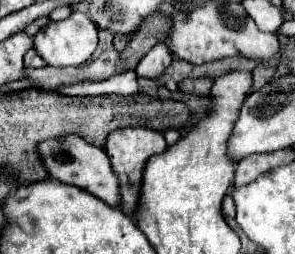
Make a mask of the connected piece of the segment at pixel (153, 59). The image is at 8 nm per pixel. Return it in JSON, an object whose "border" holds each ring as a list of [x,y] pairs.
{"border":[[[158,41],[144,57],[142,61],[138,63],[136,67],[136,73],[138,77],[156,77],[156,75],[162,75],[164,69],[172,63],[172,55],[168,53],[168,47],[164,41]]]}

